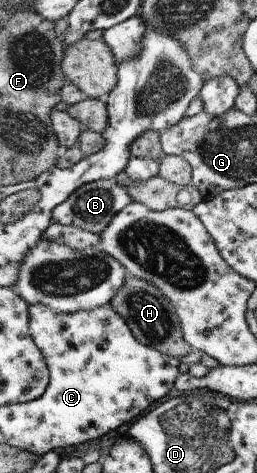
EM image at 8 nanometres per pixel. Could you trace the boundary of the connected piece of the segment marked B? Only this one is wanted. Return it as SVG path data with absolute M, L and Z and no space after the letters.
M116 178L91 182L78 188L64 203L57 206L56 210L52 212L52 222L99 235L130 202L133 202L130 192Z

